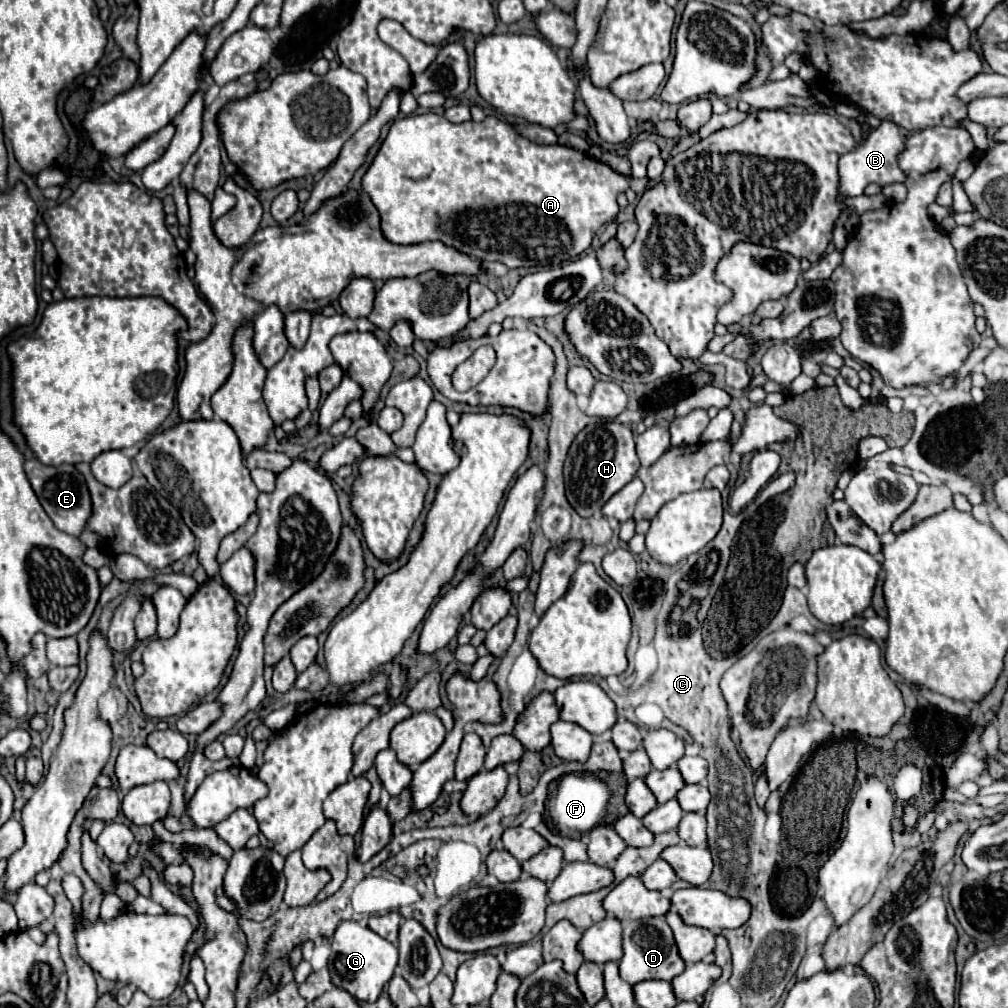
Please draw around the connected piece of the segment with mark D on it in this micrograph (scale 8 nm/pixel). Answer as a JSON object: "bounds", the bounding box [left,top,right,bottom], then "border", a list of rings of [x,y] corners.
{"bounds":[619,917,685,985],"border":[[[649,917],[649,919],[639,919],[639,921],[625,921],[623,923],[623,949],[625,955],[619,961],[621,963],[621,977],[635,985],[647,979],[663,979],[671,981],[679,973],[683,973],[685,963],[679,957],[673,931],[669,929],[665,917]]]}

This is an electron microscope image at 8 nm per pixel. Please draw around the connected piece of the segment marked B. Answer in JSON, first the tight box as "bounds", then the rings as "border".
{"bounds":[837,121,905,201],"border":[[[883,121],[877,129],[873,129],[869,133],[869,137],[861,145],[857,145],[851,153],[847,153],[839,159],[839,195],[837,195],[837,199],[845,201],[849,197],[863,195],[863,189],[869,183],[877,183],[881,187],[891,185],[891,183],[903,183],[905,173],[899,167],[901,149],[905,149],[905,137],[901,135],[899,127],[891,121]]]}

